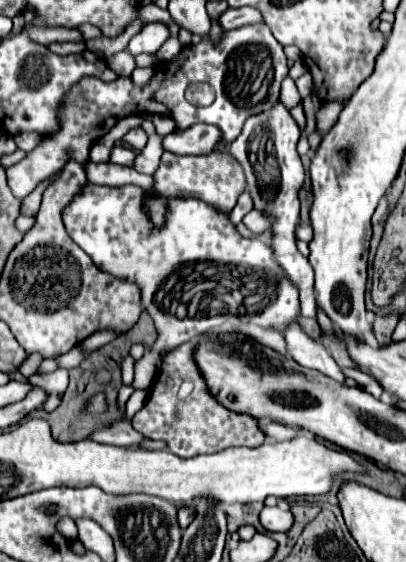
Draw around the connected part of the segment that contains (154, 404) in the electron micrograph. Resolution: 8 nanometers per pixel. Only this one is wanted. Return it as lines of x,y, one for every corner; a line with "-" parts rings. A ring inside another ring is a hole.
184,343
166,355
160,375
152,383
146,405
132,417
134,429
148,439
166,441
168,449
180,457
218,453
228,447
262,445
264,433
258,429
258,419
226,409
208,393
206,383
192,361
192,347
194,343

